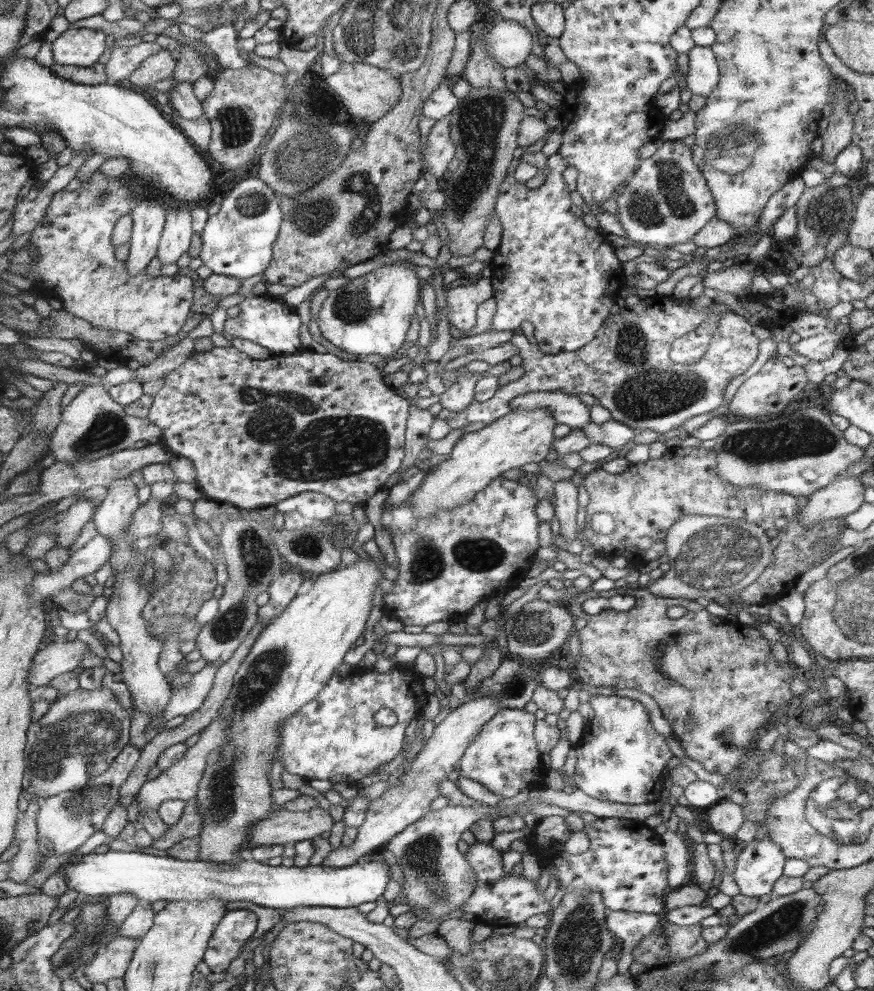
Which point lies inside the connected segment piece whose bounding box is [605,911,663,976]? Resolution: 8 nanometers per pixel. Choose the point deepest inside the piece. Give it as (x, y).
(628, 928)

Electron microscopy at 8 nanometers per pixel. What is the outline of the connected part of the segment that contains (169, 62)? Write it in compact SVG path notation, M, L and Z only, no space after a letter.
M160 50L153 56L148 56L146 60L136 68L128 78L128 82L134 86L152 86L159 81L170 79L176 69L177 61L172 58L168 50Z

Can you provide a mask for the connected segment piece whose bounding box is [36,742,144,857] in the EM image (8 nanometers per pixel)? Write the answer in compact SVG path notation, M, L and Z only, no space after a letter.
M129 742L106 771L88 780L86 788L62 791L58 795L46 797L42 800L36 816L37 833L39 839L44 843L47 840L52 842L54 848L49 849L49 856L57 857L59 854L74 852L96 831L101 830L104 821L109 818L112 810L115 810L115 807L119 804L119 790L130 776L136 762L138 762L142 749L144 748L138 748Z

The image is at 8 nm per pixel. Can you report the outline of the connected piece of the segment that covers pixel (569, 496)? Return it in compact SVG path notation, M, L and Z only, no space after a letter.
M562 479L554 482L555 512L560 523L560 538L564 541L577 539L579 529L577 514L582 511L578 505L578 490L571 479Z

